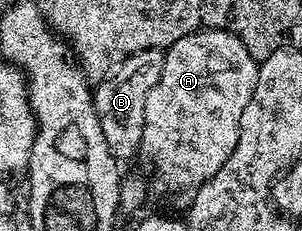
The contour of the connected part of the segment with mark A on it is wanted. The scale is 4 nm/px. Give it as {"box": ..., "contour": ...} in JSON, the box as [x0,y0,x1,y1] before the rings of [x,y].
{"box":[139,29,259,212],"contour":[[[197,29],[174,41],[174,45],[164,51],[162,77],[158,77],[158,85],[150,89],[150,97],[146,97],[146,117],[139,149],[145,161],[152,163],[150,195],[164,206],[161,208],[183,212],[192,204],[202,185],[226,165],[226,157],[230,157],[234,145],[238,145],[242,109],[246,109],[250,97],[254,97],[259,72],[258,60],[229,31]]]}

